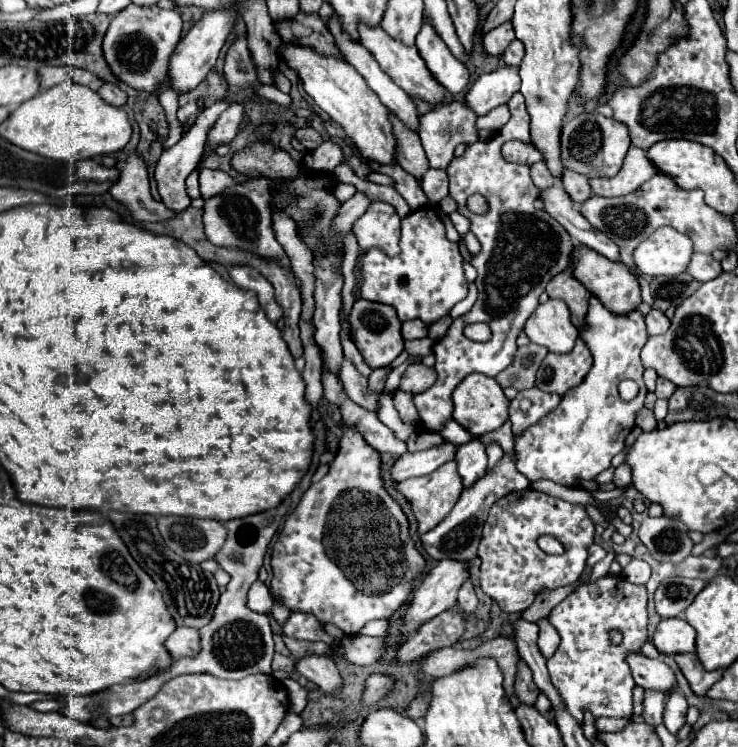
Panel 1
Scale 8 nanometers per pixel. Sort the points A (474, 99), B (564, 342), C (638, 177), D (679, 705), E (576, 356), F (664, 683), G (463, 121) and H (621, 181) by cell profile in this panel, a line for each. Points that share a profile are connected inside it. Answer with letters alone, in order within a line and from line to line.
A
B
C H
D
E
F
G

